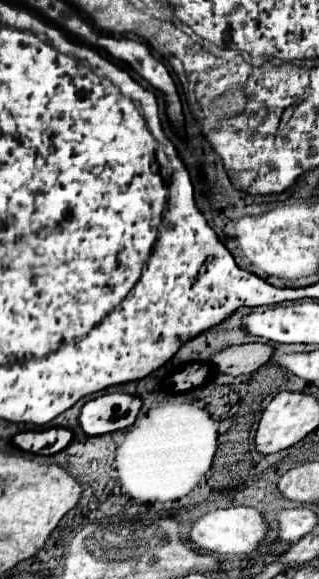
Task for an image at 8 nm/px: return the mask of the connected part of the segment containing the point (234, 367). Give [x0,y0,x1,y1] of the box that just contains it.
[209,343,273,375]

